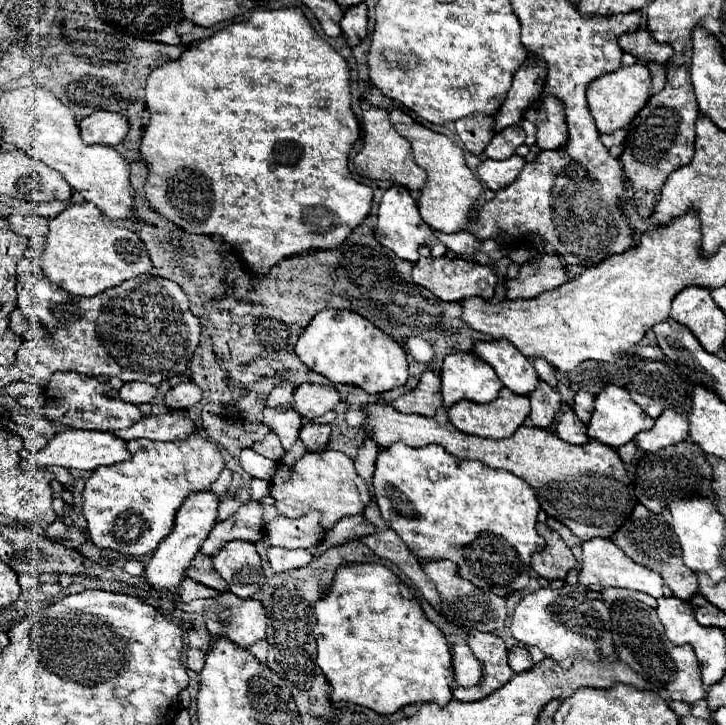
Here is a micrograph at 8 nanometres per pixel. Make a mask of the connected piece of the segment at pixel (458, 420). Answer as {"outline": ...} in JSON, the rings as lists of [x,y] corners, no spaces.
{"outline":[[[502,388],[498,398],[490,404],[476,404],[470,400],[462,400],[448,410],[448,418],[458,430],[482,438],[510,438],[518,430],[518,426],[526,420],[528,414],[530,414],[528,396],[514,396],[514,392],[510,392],[508,388]]]}

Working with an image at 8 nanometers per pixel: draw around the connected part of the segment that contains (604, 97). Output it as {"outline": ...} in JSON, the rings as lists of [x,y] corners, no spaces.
{"outline":[[[636,62],[634,66],[622,66],[616,72],[596,78],[588,86],[588,106],[596,122],[596,128],[604,134],[626,128],[634,120],[634,116],[644,108],[646,100],[650,98],[650,84],[652,84],[650,70],[640,62]]]}

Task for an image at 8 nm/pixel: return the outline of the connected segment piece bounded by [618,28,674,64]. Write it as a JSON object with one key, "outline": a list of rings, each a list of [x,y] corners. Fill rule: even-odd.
{"outline":[[[638,28],[634,32],[626,32],[620,36],[620,48],[624,52],[634,54],[638,60],[654,60],[654,62],[668,62],[668,58],[672,56],[672,48],[670,44],[658,44],[646,28]]]}

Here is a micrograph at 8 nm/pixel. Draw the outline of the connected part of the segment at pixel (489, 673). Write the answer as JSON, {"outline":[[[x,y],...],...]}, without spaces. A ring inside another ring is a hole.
{"outline":[[[466,630],[468,646],[482,664],[482,680],[472,688],[456,688],[452,694],[460,702],[474,702],[502,688],[514,674],[508,666],[508,648],[502,638],[488,632]]]}

